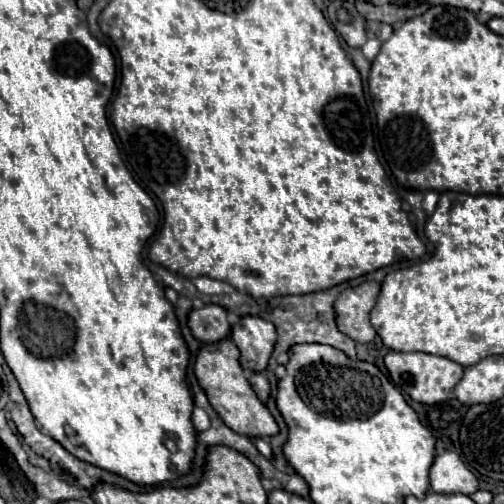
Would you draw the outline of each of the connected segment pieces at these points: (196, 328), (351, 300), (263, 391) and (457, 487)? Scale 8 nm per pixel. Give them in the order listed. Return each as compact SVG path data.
M206 305L202 309L194 309L188 317L188 325L194 337L204 343L218 343L222 339L228 339L230 335L226 309L220 305Z
M364 281L358 287L344 289L336 299L336 325L356 343L370 343L376 331L370 325L370 311L376 305L380 283Z
M252 373L252 375L250 375L250 385L252 385L254 391L258 393L260 401L266 403L268 397L270 397L270 383L268 383L266 375L264 375L264 373Z
M444 451L434 459L430 469L430 485L434 493L464 493L478 491L478 477L466 469L454 451Z

